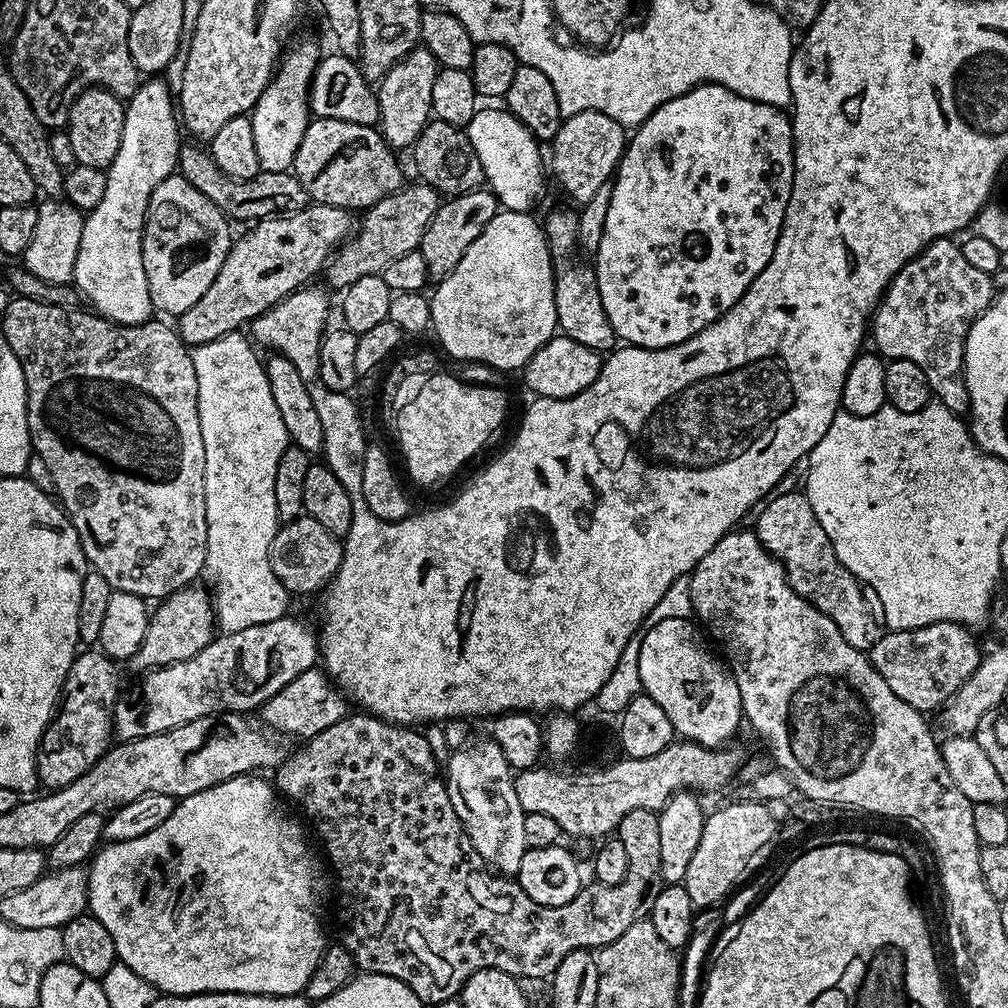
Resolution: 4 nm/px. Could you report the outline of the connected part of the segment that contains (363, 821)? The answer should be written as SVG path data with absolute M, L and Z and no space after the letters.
M349 714L349 715L347 715L347 716L344 716L344 717L343 717L343 718L342 718L342 722L334 722L334 726L329 726L329 727L328 727L328 728L327 728L327 729L326 729L326 730L322 730L322 734L318 734L318 735L317 735L317 736L312 736L312 737L311 737L311 738L309 738L309 739L308 739L308 740L306 740L306 741L303 741L303 743L301 743L301 744L300 744L300 745L299 745L299 747L300 747L300 749L298 749L298 750L297 750L297 752L296 752L296 753L294 753L294 754L293 754L293 756L292 756L292 753L291 753L291 754L288 754L288 755L285 755L285 757L284 757L284 760L283 760L283 762L281 762L281 763L280 763L280 766L279 766L279 768L277 768L277 769L275 769L275 772L274 772L274 776L276 776L276 780L275 780L275 779L274 779L274 784L275 784L275 787L276 787L276 788L277 788L277 789L278 789L278 792L279 792L279 795L280 795L280 796L281 796L281 797L284 797L284 798L287 798L287 796L289 796L289 798L290 798L290 799L292 799L292 800L293 800L293 802L294 802L294 803L296 803L296 804L297 804L297 806L298 806L298 807L300 807L300 808L301 808L301 810L302 810L302 811L304 811L304 812L305 812L305 814L306 814L306 815L308 815L308 820L309 820L309 821L308 821L308 820L307 820L307 823L308 823L308 824L309 824L309 825L311 825L311 824L310 824L310 823L312 823L312 824L313 824L313 826L314 826L314 827L316 827L316 832L317 832L317 834L318 834L318 835L320 835L320 840L321 840L321 842L322 842L322 843L324 843L324 852L325 852L325 854L326 854L326 855L328 855L328 860L329 860L329 861L328 861L328 860L327 860L327 863L328 863L328 864L329 864L329 865L330 865L330 868L331 868L331 864L330 864L330 863L332 863L332 868L333 868L333 870L334 870L334 871L336 871L336 880L337 880L337 882L338 882L338 883L340 883L340 936L338 936L338 942L339 942L339 944L341 944L341 946L342 946L342 947L343 947L343 948L345 948L345 949L346 949L346 950L350 950L350 954L351 954L351 955L352 955L352 957L353 957L353 958L354 958L354 962L355 962L355 963L356 963L356 967L357 967L357 969L359 969L359 971L360 971L360 972L377 972L377 973L378 973L378 974L386 974L386 975L387 975L387 976L389 976L389 977L390 977L390 978L398 978L398 979L399 979L399 980L401 980L401 981L402 981L402 982L406 982L406 983L407 983L407 984L408 984L408 985L409 985L409 986L410 986L410 990L414 990L414 994L415 994L415 995L416 995L416 996L417 996L417 998L418 998L418 999L420 999L420 1000L421 1000L421 1001L422 1001L422 1002L423 1002L423 1003L424 1003L424 1004L425 1004L425 1005L426 1005L426 1006L434 1006L434 1005L436 1005L436 1004L437 1004L437 1003L438 1003L438 1002L446 1002L446 1001L447 1001L447 1000L450 1000L450 999L453 999L453 998L456 998L456 997L459 997L459 994L460 994L460 991L461 991L461 990L462 990L462 986L463 986L463 985L464 985L464 983L466 983L466 982L467 982L467 980L468 980L468 979L469 979L469 978L470 978L470 974L474 974L474 973L475 973L475 972L477 972L477 971L478 971L478 970L486 970L486 969L487 969L487 968L497 968L497 969L498 969L498 970L502 970L502 971L503 971L503 972L505 972L505 973L506 973L506 974L510 974L510 975L511 975L511 976L514 976L514 977L517 977L517 978L519 978L519 979L520 979L520 980L521 980L521 981L524 981L524 982L527 982L527 980L544 980L544 981L547 981L547 980L548 980L548 979L549 979L549 978L550 978L550 977L551 977L551 976L553 976L553 974L554 974L554 973L556 973L556 971L557 971L557 970L558 970L558 962L562 962L562 958L566 958L566 954L570 954L570 953L571 953L571 952L573 952L573 951L574 951L574 950L578 950L578 949L579 949L579 948L587 948L587 949L589 949L589 950L599 950L599 949L602 949L602 948L605 948L605 947L606 947L606 946L607 946L607 945L608 945L608 944L609 944L609 943L610 943L610 942L614 942L614 938L619 938L619 937L620 937L620 935L622 935L622 934L623 934L623 933L624 933L624 931L626 931L626 930L630 930L630 926L634 926L634 922L638 922L638 921L639 921L639 920L643 920L643 919L645 919L645 917L647 917L647 916L648 916L648 915L649 915L649 913L651 913L651 910L652 910L652 907L653 907L653 906L654 906L654 898L658 898L658 894L659 894L659 893L660 893L660 889L661 889L661 888L663 888L663 887L664 887L664 885L665 885L665 883L664 883L664 879L663 879L663 878L662 878L662 857L661 857L661 845L660 845L660 835L658 835L658 822L659 822L659 821L660 821L660 817L659 817L659 815L657 815L657 813L655 813L655 812L651 812L651 811L650 811L650 810L630 810L630 814L626 814L626 818L622 818L622 822L621 822L621 823L620 823L620 827L619 827L619 829L618 829L618 839L620 839L620 841L621 841L621 842L622 842L622 846L626 846L626 855L627 855L627 857L628 857L628 858L630 858L630 866L626 866L626 878L622 878L622 882L618 882L618 883L617 883L617 884L615 884L615 885L614 885L614 886L606 886L606 885L605 885L605 884L597 884L597 883L595 883L595 882L589 882L589 884L588 884L588 883L585 883L585 884L584 884L584 885L583 885L583 887L581 887L581 890L580 890L580 894L579 894L579 895L578 895L578 896L576 896L576 897L575 897L575 898L573 898L573 899L572 899L572 901L571 901L571 902L570 902L570 903L569 903L569 904L567 904L567 905L566 905L566 906L542 906L542 905L541 905L541 904L539 904L539 903L538 903L538 902L534 902L534 898L530 898L530 894L526 894L526 890L522 890L522 889L521 889L521 888L520 888L520 885L519 885L519 883L517 883L517 881L516 881L516 880L515 880L515 879L512 879L512 878L509 878L509 877L507 877L507 876L505 876L505 875L503 875L503 874L497 874L497 873L496 873L496 872L495 872L495 871L492 871L492 870L489 870L489 869L488 869L488 868L487 868L487 867L485 867L485 862L484 862L484 859L483 859L483 858L482 858L482 857L480 857L480 855L479 855L479 854L478 854L478 850L474 850L474 846L473 846L473 845L472 845L472 843L471 843L471 842L470 842L470 838L469 838L469 837L468 837L468 835L467 835L467 834L466 834L466 830L465 830L465 829L464 829L464 827L463 827L463 826L462 826L462 822L461 822L461 821L460 821L460 819L459 819L459 818L458 818L458 814L454 814L454 806L450 806L450 798L449 798L449 797L448 797L448 786L447 786L447 783L446 783L446 780L445 780L445 777L444 777L444 776L443 776L443 775L442 775L442 764L441 764L441 761L439 761L439 760L436 760L436 758L435 758L435 756L434 756L434 754L432 754L432 753L431 753L431 748L430 748L430 743L428 743L428 742L427 742L427 740L426 740L426 738L425 738L425 737L424 737L424 732L423 732L423 731L420 731L420 730L417 730L417 729L416 729L416 728L415 728L415 727L412 727L412 726L405 726L405 725L403 725L403 724L389 724L389 723L388 723L388 721L387 721L387 720L382 720L382 719L380 719L380 717L379 717L379 716L373 716L373 715L371 715L371 714L359 714L359 715L360 715L360 716L355 716L355 714Z

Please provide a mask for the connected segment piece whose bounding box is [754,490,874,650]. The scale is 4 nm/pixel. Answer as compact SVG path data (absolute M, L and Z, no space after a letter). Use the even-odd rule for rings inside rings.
M800 490L775 496L759 509L760 517L754 525L762 546L784 567L792 589L833 620L838 630L842 630L842 638L846 638L850 646L861 650L871 648L874 631L872 632L872 612L864 601L865 589L856 575L838 558L807 496Z

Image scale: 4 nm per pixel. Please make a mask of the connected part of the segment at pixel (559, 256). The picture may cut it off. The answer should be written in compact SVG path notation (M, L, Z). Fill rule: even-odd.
M575 207L556 208L548 217L543 217L544 237L552 259L554 280L554 306L556 307L556 327L563 335L590 346L590 350L608 354L617 347L618 337L610 318L606 318L606 306L602 306L602 294L598 294L598 278L595 267L583 264L578 242L579 211Z

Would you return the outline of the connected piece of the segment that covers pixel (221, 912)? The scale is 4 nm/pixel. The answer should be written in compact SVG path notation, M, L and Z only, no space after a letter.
M251 775L235 776L218 786L183 797L173 807L166 822L154 826L154 830L138 838L105 843L87 865L87 911L96 916L98 922L106 926L106 930L110 930L110 938L114 938L117 961L152 984L157 993L193 996L203 992L241 992L263 996L299 996L307 989L310 974L314 974L314 966L318 966L322 958L326 939L324 940L324 928L320 925L320 912L316 909L316 900L324 896L320 879L324 876L325 865L316 864L316 856L308 845L307 834L304 833L305 825L300 825L292 816L283 816L280 813L282 800L277 789L269 781L268 785L266 781L256 779L260 778L253 778Z

